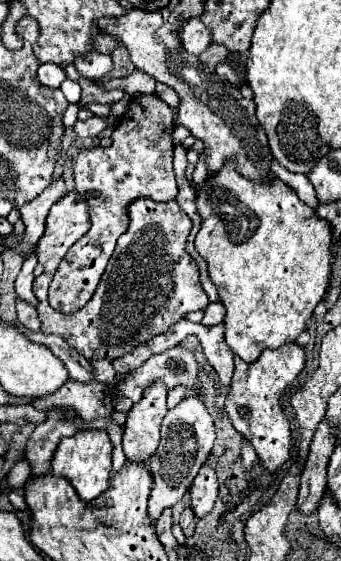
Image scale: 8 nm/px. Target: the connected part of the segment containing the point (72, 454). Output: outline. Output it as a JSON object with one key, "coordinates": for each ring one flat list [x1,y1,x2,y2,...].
{"coordinates":[[80,430,72,438,62,438,58,450,52,458,52,474,64,476,76,488,84,502,96,500,106,492,108,480,112,476,112,442,106,430]]}

